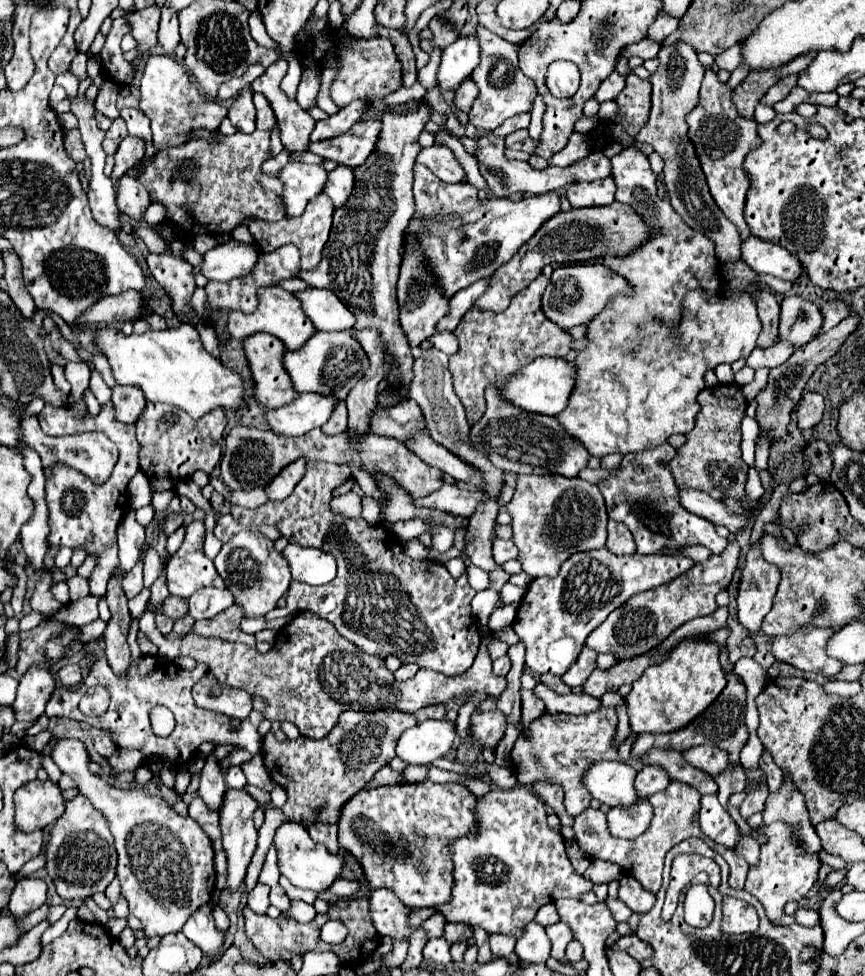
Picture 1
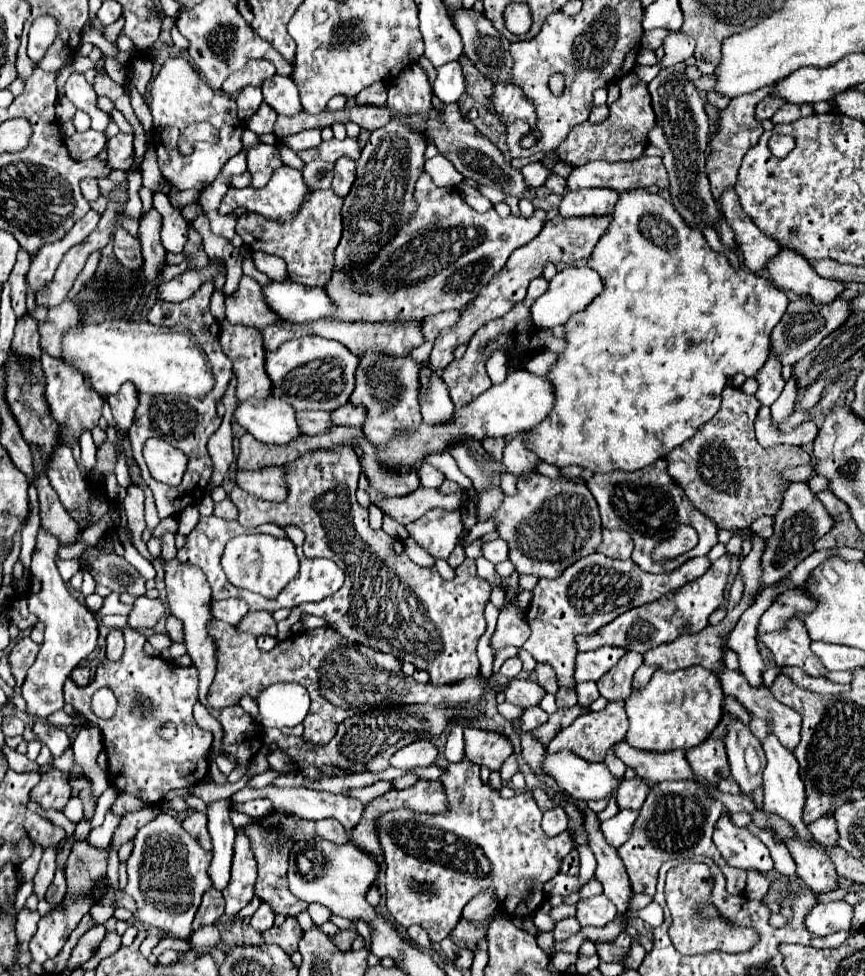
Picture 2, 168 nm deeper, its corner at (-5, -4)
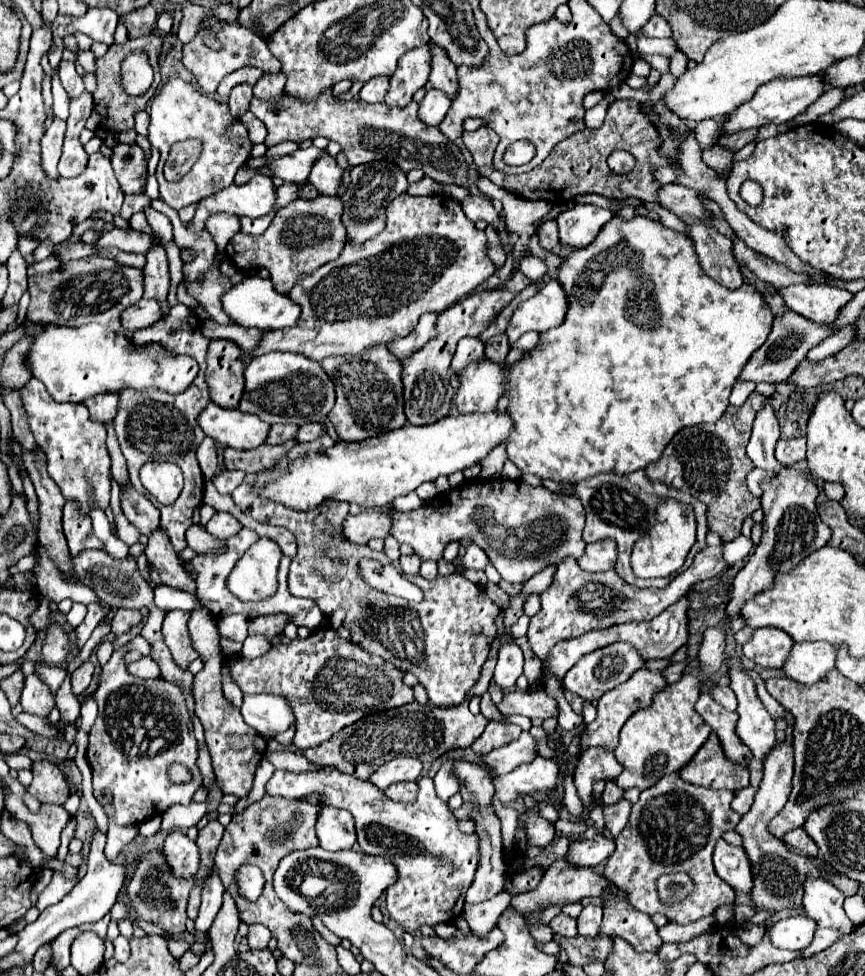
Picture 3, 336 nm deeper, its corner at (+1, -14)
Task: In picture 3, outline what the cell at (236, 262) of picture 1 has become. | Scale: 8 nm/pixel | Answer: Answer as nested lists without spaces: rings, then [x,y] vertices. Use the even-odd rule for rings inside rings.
[[[142,298],[142,302],[138,302],[136,306],[128,306],[128,310],[124,310],[122,324],[128,330],[138,330],[138,328],[146,328],[146,326],[158,322],[160,318],[162,318],[160,302]]]

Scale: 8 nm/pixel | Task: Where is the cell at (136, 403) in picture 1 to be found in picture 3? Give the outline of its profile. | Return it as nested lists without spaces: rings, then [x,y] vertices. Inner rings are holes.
[[[100,394],[96,398],[88,398],[84,400],[84,404],[90,410],[90,418],[102,424],[108,424],[116,418],[116,410],[118,410],[118,394]]]

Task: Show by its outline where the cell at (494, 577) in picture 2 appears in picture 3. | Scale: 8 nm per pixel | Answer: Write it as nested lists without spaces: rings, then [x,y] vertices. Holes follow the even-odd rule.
[[[500,610],[496,616],[496,628],[498,628],[496,640],[500,642],[500,650],[498,650],[498,664],[494,670],[494,682],[502,690],[512,690],[518,676],[522,674],[524,658],[522,658],[522,650],[514,642],[514,638],[506,636],[506,632],[504,632],[504,610]]]

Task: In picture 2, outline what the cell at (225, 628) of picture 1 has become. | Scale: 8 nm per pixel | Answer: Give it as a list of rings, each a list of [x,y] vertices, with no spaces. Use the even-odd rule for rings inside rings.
[[[248,612],[246,620],[238,624],[238,630],[250,632],[254,636],[276,636],[276,622],[270,612]]]

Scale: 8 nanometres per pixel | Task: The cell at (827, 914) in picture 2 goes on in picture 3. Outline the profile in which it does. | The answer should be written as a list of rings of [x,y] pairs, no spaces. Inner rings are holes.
[[[794,916],[788,920],[780,920],[774,924],[770,938],[772,944],[786,950],[804,950],[812,944],[816,934],[816,922],[812,922],[808,916]]]

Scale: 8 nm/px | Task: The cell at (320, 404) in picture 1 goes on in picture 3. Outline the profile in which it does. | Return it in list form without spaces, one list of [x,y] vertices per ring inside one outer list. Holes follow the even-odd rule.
[[[210,402],[202,410],[198,424],[206,432],[206,436],[238,450],[252,450],[256,446],[262,446],[270,432],[268,424],[260,422],[256,414],[244,414],[238,408],[228,410],[216,406],[214,402]]]

